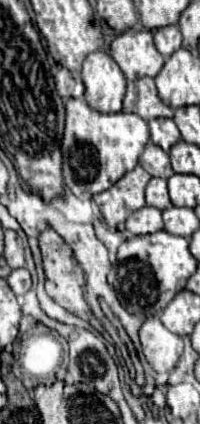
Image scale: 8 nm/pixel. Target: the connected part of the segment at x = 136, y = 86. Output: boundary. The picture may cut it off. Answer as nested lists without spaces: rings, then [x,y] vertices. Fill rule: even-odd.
[[[142,77],[142,79],[130,81],[122,111],[136,113],[146,121],[156,119],[156,117],[172,117],[174,115],[174,109],[160,101],[152,77]]]

